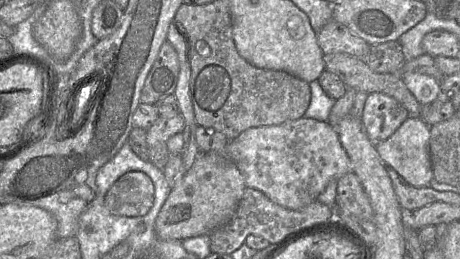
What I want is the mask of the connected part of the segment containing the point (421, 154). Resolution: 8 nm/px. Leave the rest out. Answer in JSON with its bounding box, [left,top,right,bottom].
[376,117,434,187]

